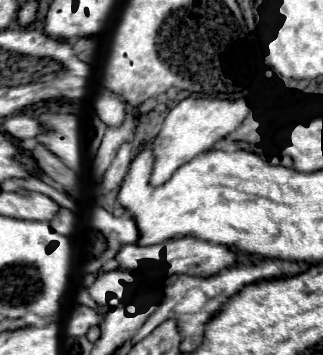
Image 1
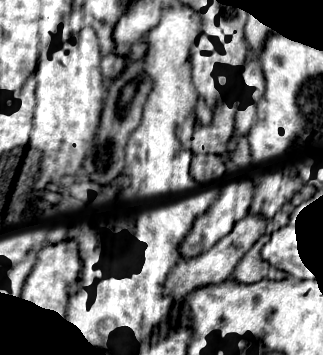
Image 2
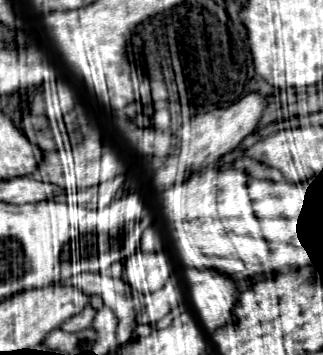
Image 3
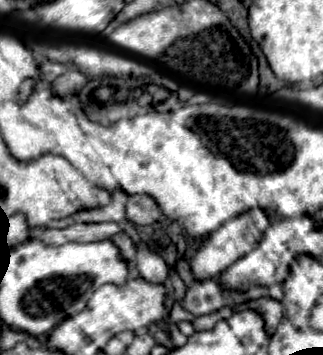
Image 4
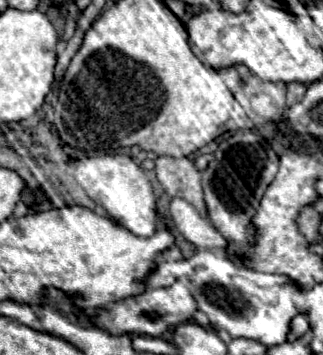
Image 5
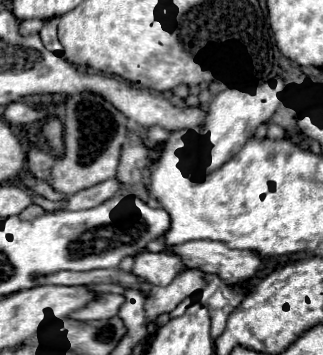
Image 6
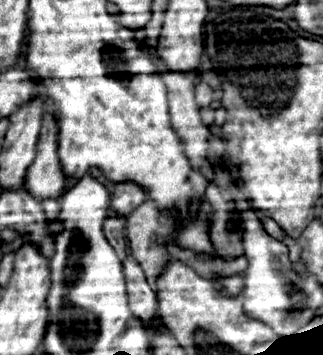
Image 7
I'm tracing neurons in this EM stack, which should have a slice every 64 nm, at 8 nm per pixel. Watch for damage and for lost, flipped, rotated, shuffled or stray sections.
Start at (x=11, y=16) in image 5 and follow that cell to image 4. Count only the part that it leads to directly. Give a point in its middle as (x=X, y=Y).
(x=303, y=27)

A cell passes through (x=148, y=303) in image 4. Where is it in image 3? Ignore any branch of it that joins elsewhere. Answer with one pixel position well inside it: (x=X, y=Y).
(x=17, y=324)

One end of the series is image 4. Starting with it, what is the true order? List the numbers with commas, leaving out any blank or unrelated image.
4, 2, 7, 3, 6, 1, 5

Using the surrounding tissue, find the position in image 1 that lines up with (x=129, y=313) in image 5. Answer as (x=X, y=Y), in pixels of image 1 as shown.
(x=178, y=254)

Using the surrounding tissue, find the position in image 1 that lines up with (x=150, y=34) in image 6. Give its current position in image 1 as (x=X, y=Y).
(x=133, y=42)

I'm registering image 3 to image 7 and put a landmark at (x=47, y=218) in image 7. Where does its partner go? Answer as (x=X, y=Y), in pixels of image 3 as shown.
(x=114, y=272)

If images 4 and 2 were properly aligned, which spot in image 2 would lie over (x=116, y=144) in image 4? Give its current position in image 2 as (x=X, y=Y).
(x=155, y=130)

